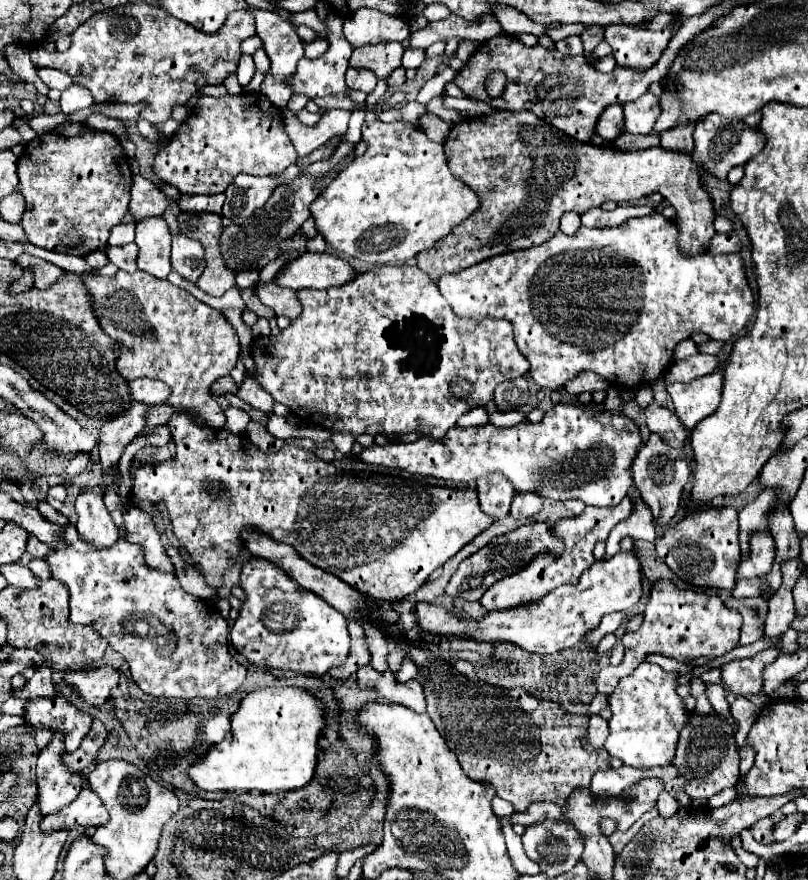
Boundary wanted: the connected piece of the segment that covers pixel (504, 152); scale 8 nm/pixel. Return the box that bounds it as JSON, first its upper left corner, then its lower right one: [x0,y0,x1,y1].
[417,113,713,279]

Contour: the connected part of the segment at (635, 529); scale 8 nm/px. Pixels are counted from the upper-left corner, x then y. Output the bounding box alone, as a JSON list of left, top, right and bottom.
[603,491,657,561]

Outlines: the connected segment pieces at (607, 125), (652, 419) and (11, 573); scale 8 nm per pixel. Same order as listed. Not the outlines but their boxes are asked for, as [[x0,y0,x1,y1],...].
[[595,103,623,141],[644,399,687,445],[1,563,39,589]]

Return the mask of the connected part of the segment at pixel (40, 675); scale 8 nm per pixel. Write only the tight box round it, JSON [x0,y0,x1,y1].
[11,667,53,699]

